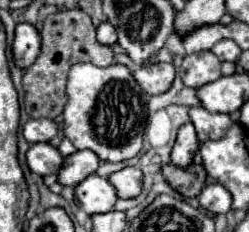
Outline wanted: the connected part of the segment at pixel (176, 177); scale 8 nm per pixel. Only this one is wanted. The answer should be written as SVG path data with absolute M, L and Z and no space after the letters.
M192 163L184 169L176 165L164 165L162 173L172 189L176 189L182 197L196 197L200 195L206 183L206 171L200 163Z

